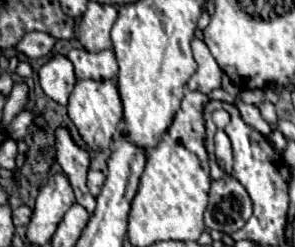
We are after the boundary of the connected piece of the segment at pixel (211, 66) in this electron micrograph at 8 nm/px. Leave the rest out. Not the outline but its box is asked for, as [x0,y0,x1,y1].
[189,39,223,95]

